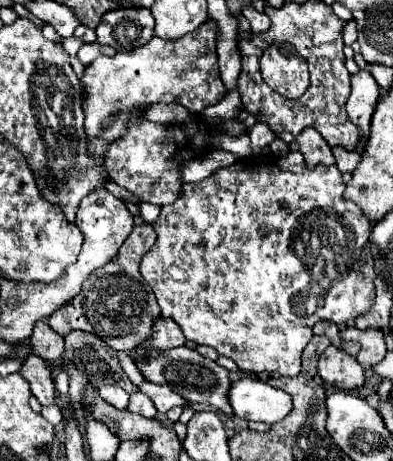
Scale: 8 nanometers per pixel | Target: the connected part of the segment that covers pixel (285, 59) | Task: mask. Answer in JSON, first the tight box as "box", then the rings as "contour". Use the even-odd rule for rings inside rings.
{"box":[261,43,309,99],"contour":[[[287,43],[267,47],[261,57],[263,81],[289,99],[301,97],[309,87],[309,69],[301,55]]]}

